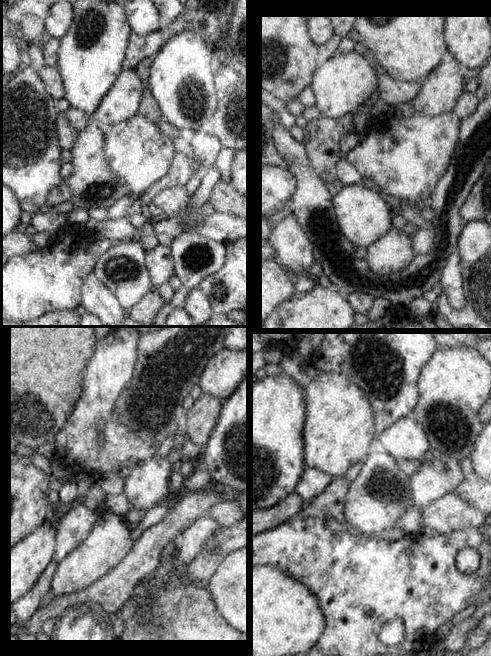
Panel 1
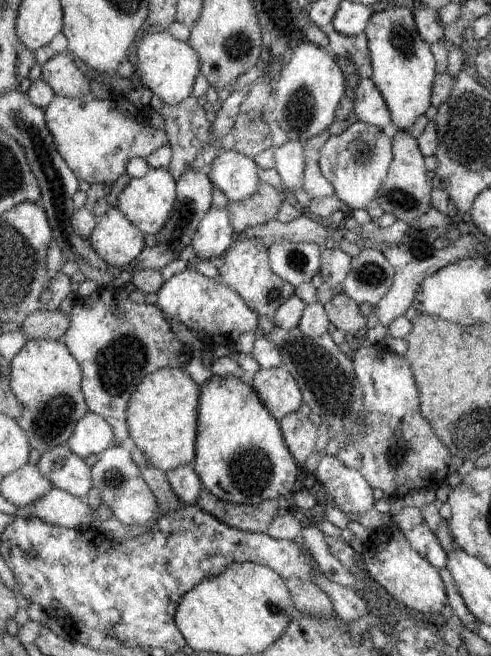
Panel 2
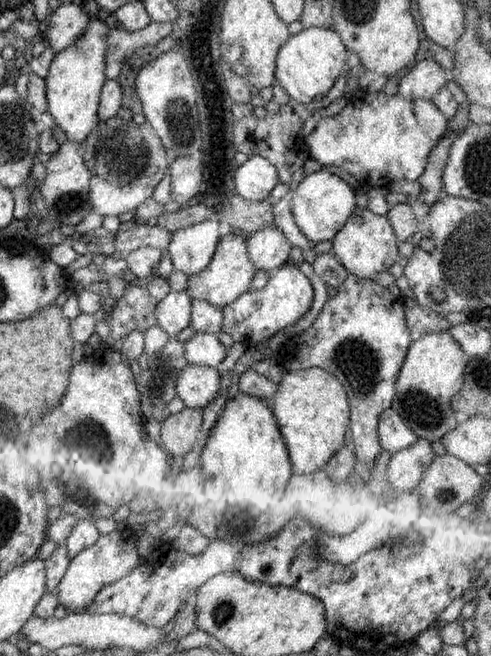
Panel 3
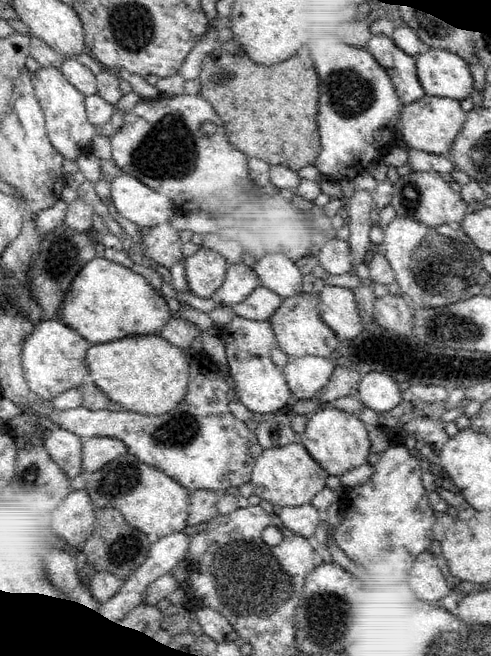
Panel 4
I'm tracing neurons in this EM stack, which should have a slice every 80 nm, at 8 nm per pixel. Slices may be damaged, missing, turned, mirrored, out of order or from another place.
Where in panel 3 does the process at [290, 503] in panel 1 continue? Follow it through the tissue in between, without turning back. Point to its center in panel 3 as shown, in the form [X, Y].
[235, 519]

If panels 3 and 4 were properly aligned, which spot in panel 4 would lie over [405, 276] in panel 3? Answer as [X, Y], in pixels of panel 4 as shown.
[247, 504]

